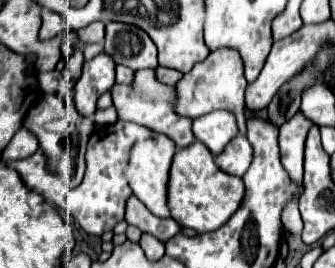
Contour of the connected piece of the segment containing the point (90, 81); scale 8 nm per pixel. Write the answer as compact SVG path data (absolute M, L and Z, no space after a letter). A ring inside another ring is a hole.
M97 54L83 62L83 74L73 88L75 110L81 116L91 116L97 110L97 98L115 84L115 62L105 54Z

